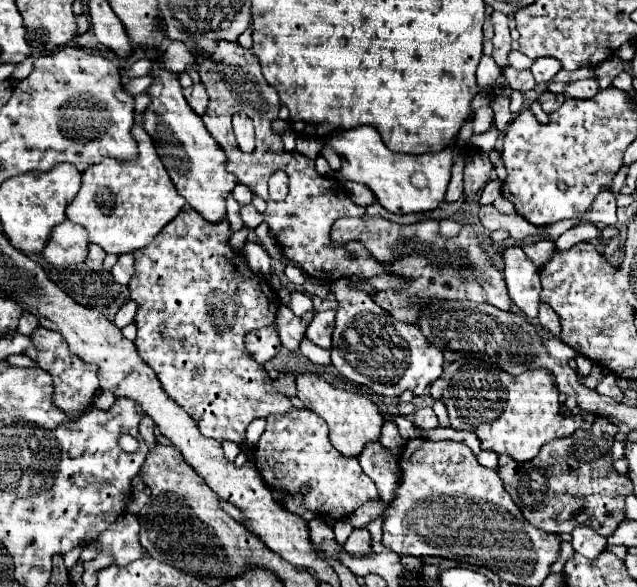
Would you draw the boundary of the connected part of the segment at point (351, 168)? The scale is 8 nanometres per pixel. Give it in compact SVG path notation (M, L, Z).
M356 126L350 130L338 130L326 138L326 144L334 148L342 160L340 170L334 176L342 182L360 182L366 184L376 200L394 214L424 212L434 210L444 200L446 186L450 182L450 172L454 164L456 146L442 148L438 152L424 154L396 154L380 138L374 126Z

